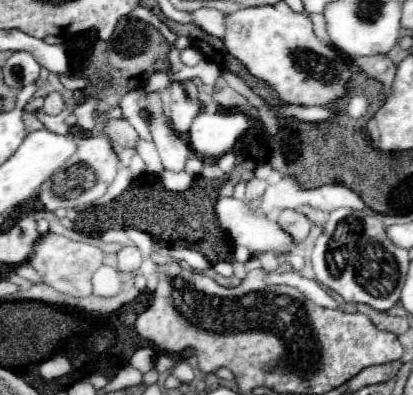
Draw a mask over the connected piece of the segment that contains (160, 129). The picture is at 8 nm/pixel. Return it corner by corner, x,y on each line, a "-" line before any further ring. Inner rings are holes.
150,93
150,107
146,109
150,113
150,133
154,139
154,145
158,149
158,155
162,159
164,169
168,171
184,171
184,165
190,155
188,143
176,135
170,129
170,119
166,117
162,103
160,103
160,93

